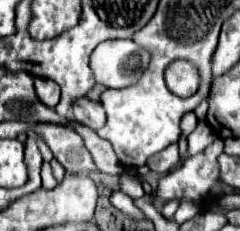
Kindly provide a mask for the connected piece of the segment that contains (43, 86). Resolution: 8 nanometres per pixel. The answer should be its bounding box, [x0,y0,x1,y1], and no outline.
[34,81,60,107]

